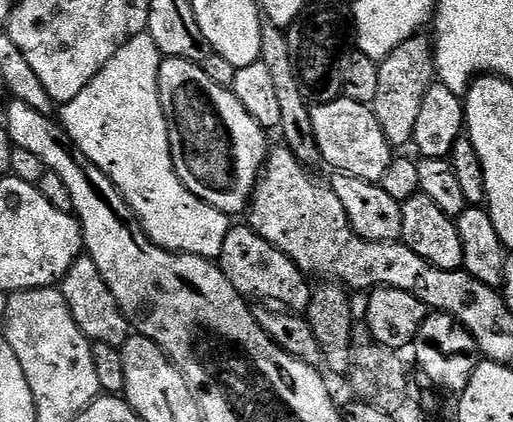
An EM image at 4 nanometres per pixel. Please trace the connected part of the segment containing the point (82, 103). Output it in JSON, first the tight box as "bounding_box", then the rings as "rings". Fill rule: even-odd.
{"bounding_box":[60,33,228,261],"rings":[[[149,33],[132,37],[114,54],[112,61],[108,61],[108,65],[104,65],[104,69],[100,69],[100,73],[96,73],[96,77],[92,77],[92,81],[88,81],[88,85],[84,89],[80,89],[80,93],[76,93],[76,97],[72,97],[72,101],[61,104],[60,126],[66,132],[69,142],[73,143],[77,150],[82,151],[84,157],[88,157],[88,161],[92,161],[92,165],[100,168],[118,186],[118,191],[126,199],[126,204],[140,220],[142,230],[145,231],[153,243],[160,245],[166,251],[174,251],[177,255],[195,255],[201,259],[216,261],[220,257],[220,249],[224,249],[224,237],[228,230],[228,216],[220,209],[208,205],[200,197],[193,195],[182,184],[177,173],[174,172],[174,162],[172,161],[170,142],[168,141],[168,121],[164,117],[164,109],[160,105],[160,93],[158,92],[158,74],[160,73],[160,65],[163,58],[162,50],[158,48],[156,41],[152,41]]]}

